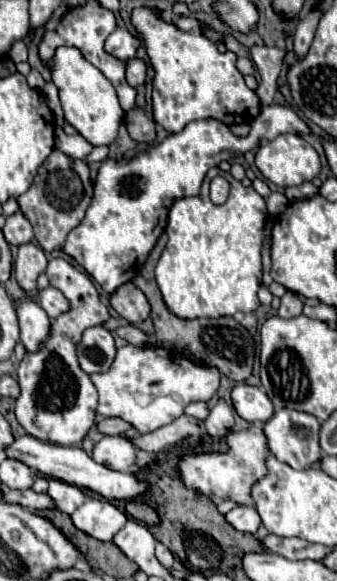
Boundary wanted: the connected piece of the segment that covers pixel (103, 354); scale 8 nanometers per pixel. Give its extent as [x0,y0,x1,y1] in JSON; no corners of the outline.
[78,327,116,373]

